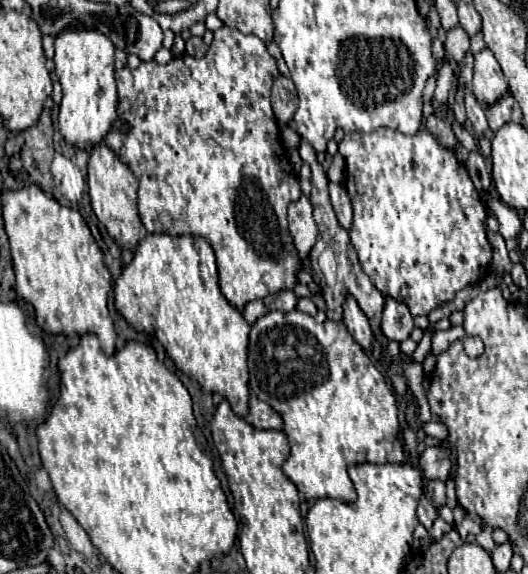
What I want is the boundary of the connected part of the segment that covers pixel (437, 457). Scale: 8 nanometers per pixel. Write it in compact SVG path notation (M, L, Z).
M425 448L425 452L419 456L419 468L427 480L445 480L451 464L441 448Z

